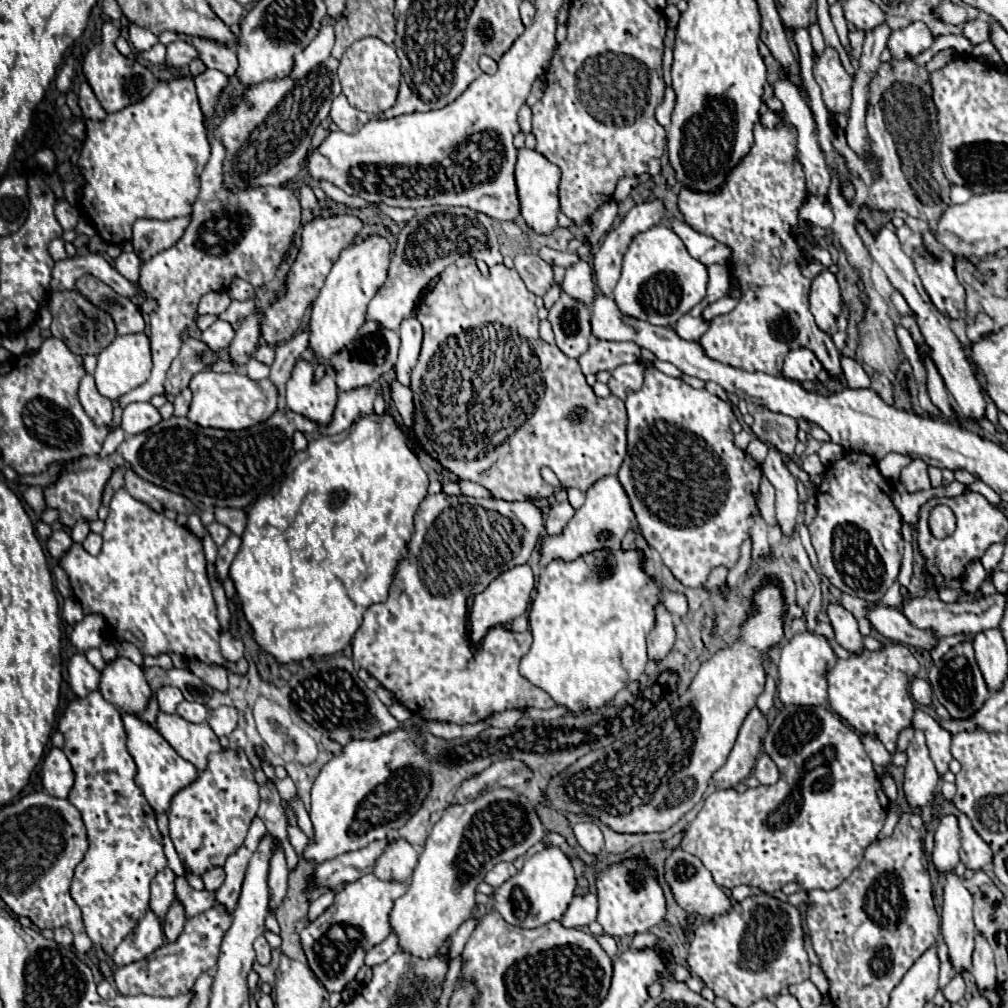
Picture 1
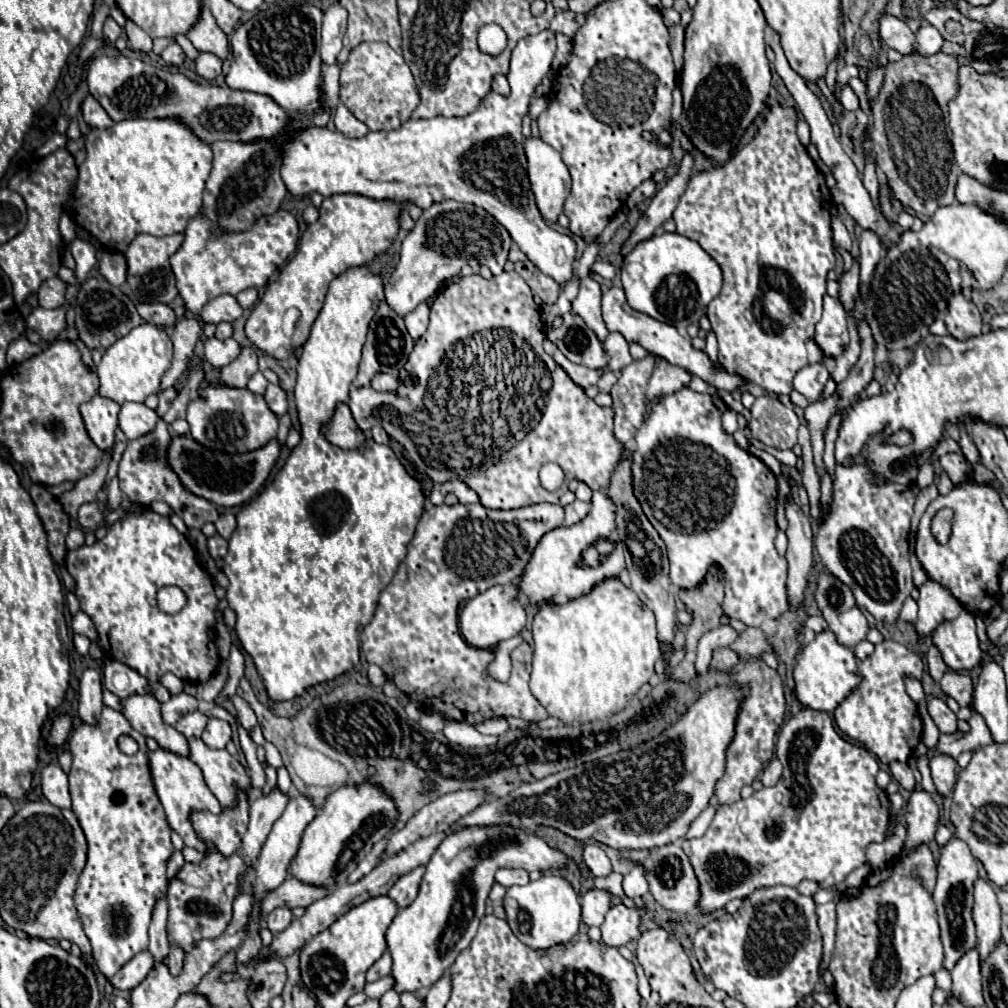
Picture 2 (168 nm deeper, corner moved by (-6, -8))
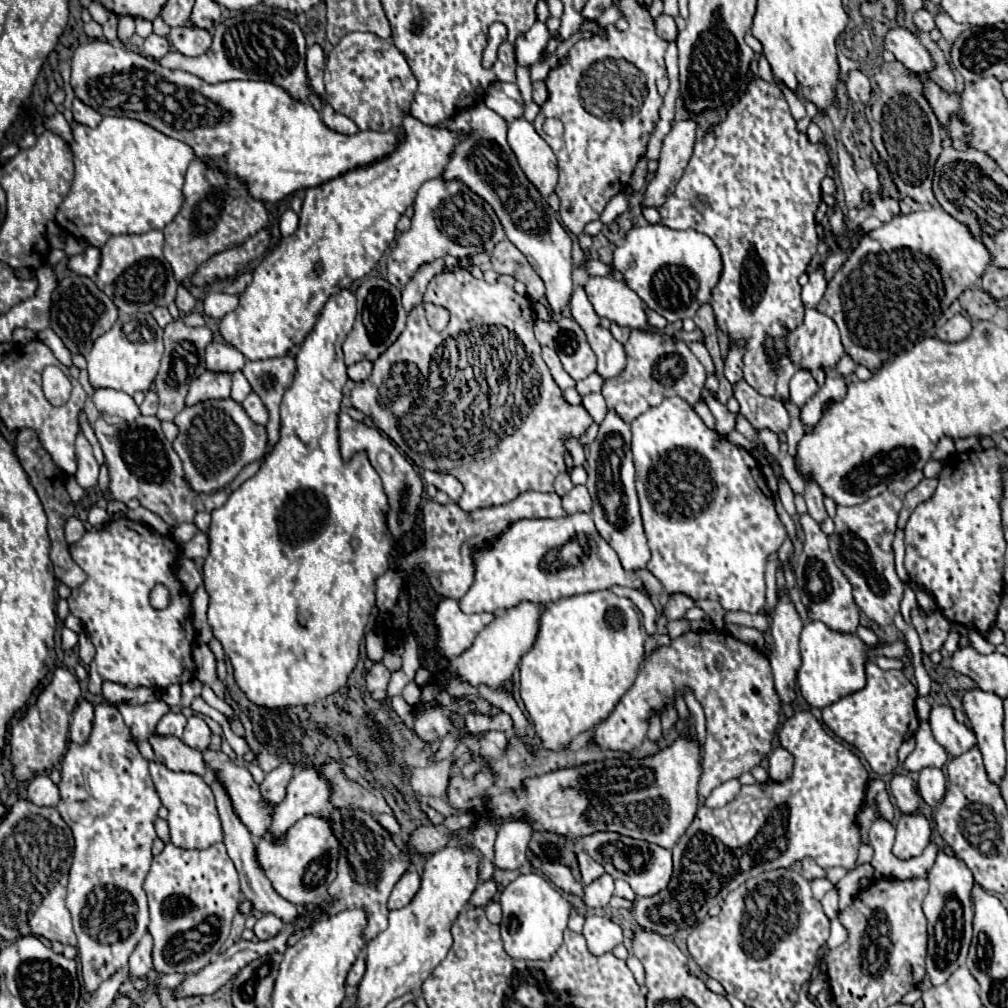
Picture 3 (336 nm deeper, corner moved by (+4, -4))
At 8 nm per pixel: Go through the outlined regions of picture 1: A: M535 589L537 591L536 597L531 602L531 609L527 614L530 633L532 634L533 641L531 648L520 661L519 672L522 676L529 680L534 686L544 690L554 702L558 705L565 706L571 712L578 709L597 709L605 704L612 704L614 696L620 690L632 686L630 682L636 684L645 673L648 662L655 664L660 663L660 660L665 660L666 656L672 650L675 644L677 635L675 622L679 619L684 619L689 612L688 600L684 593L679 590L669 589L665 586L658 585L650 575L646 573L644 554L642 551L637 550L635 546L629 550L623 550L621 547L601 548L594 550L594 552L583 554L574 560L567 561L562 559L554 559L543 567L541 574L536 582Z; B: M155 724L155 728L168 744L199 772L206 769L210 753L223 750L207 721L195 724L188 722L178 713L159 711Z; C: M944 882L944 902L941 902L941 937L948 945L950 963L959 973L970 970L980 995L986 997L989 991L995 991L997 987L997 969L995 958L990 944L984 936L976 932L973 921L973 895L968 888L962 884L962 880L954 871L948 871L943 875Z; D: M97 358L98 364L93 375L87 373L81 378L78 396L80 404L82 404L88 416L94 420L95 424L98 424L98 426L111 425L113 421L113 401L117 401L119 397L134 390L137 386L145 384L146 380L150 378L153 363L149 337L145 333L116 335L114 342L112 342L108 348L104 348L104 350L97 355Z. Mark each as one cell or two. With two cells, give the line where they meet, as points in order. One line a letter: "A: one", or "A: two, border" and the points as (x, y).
A: two, border (676, 620), (660, 604), (656, 607), (655, 624), (646, 637), (646, 656), (649, 661)
B: one
C: two, border (976, 932), (974, 935), (974, 947), (970, 957), (970, 969)
D: two, border (93, 375), (97, 389), (112, 401)

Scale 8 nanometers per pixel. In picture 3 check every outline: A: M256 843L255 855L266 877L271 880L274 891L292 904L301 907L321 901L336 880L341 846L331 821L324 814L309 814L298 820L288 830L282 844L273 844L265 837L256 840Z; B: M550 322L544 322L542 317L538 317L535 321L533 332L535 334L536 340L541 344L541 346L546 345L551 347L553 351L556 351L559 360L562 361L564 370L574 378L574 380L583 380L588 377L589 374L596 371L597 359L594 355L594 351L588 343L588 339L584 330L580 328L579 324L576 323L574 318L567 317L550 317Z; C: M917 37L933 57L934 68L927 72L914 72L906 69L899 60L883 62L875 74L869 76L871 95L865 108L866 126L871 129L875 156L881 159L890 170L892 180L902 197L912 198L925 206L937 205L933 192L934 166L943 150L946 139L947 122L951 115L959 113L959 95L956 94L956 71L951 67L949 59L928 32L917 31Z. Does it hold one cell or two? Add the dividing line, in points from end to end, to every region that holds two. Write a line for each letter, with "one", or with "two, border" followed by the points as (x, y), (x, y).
A: one
B: one
C: two, border (955, 93), (945, 92), (929, 78), (922, 80), (925, 98), (945, 128)

